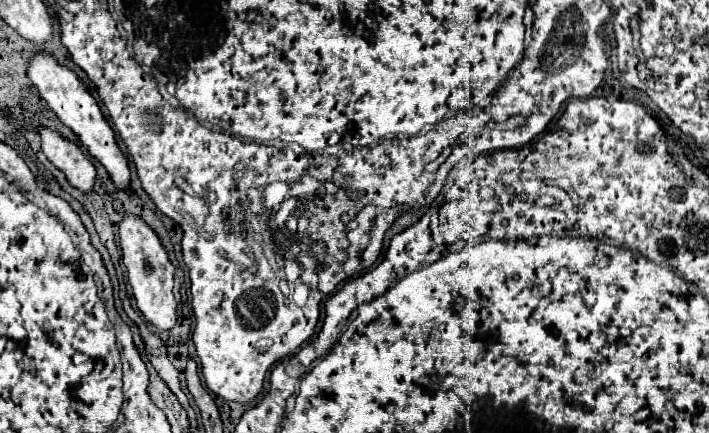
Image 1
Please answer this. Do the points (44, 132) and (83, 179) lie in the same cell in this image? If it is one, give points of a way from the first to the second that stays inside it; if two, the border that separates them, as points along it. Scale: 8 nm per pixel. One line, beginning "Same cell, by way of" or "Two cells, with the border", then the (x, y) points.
Same cell, by way of (62, 157)

